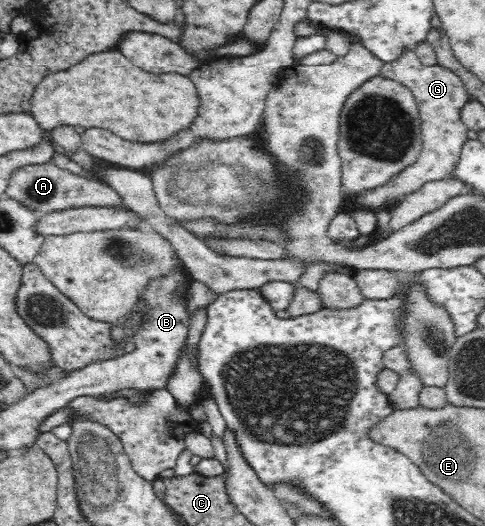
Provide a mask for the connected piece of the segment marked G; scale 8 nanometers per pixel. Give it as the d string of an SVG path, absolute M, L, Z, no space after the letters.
M404 51L400 54L400 58L383 64L380 76L394 80L412 91L419 110L423 146L416 162L412 162L411 166L392 176L386 184L376 186L373 190L353 194L351 208L366 207L374 211L382 208L390 209L424 183L447 178L452 174L464 144L469 140L468 127L460 116L460 109L468 102L469 92L462 80L452 71L438 64L426 66L420 63L415 51Z

